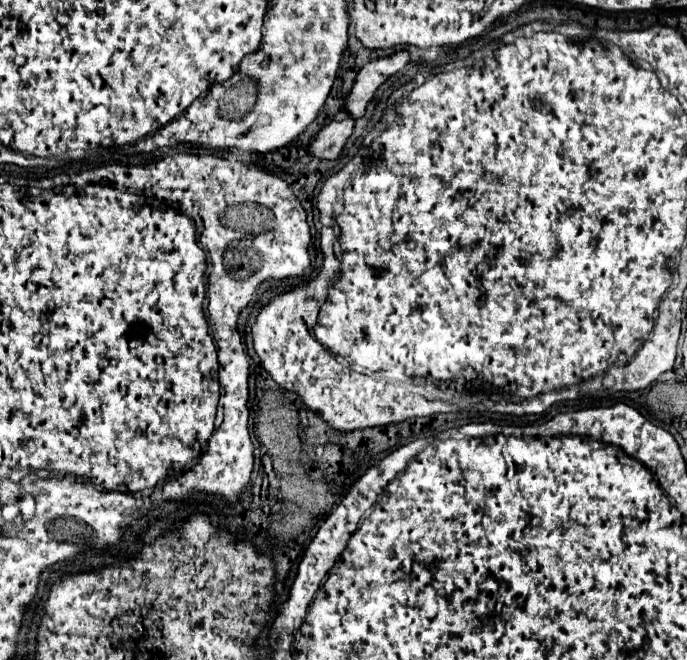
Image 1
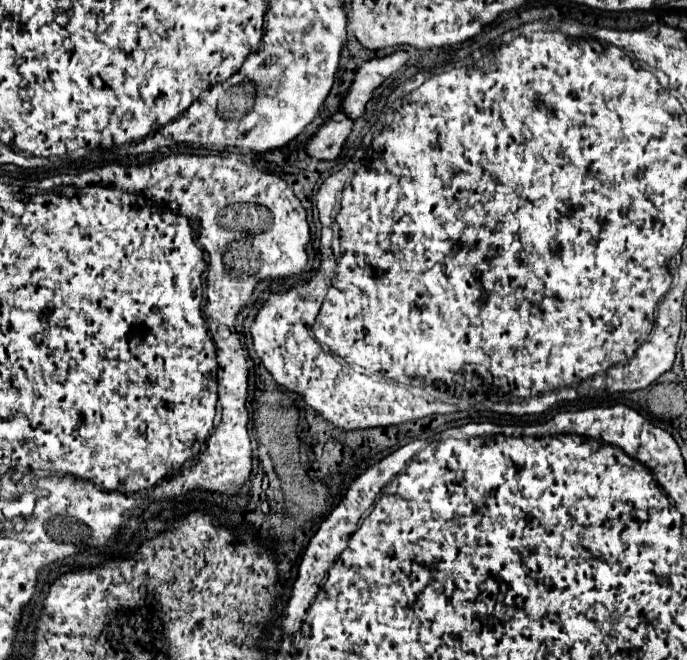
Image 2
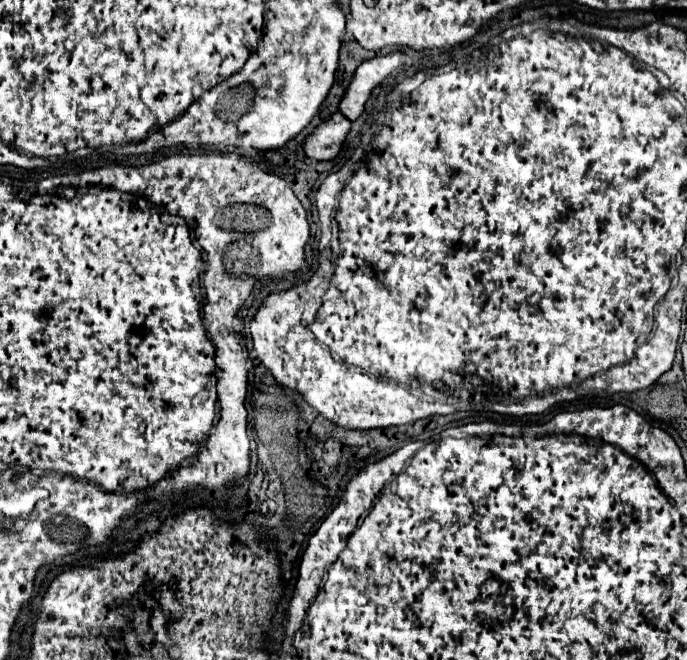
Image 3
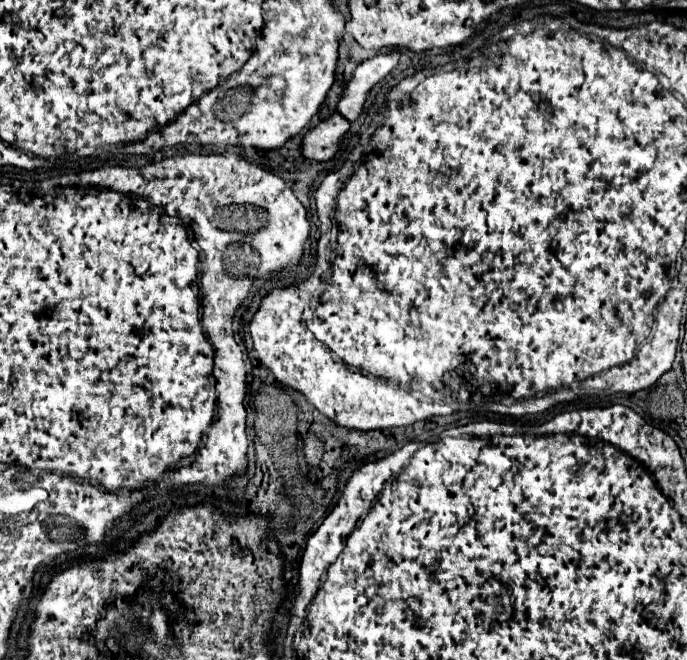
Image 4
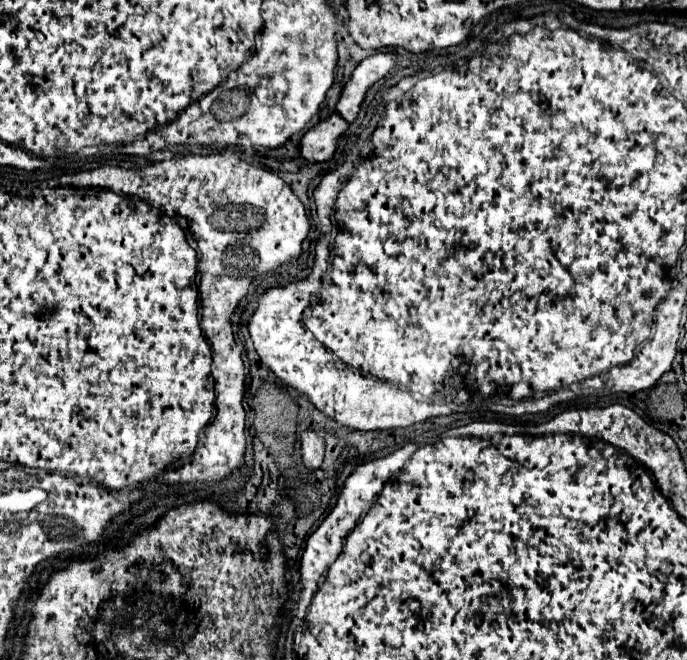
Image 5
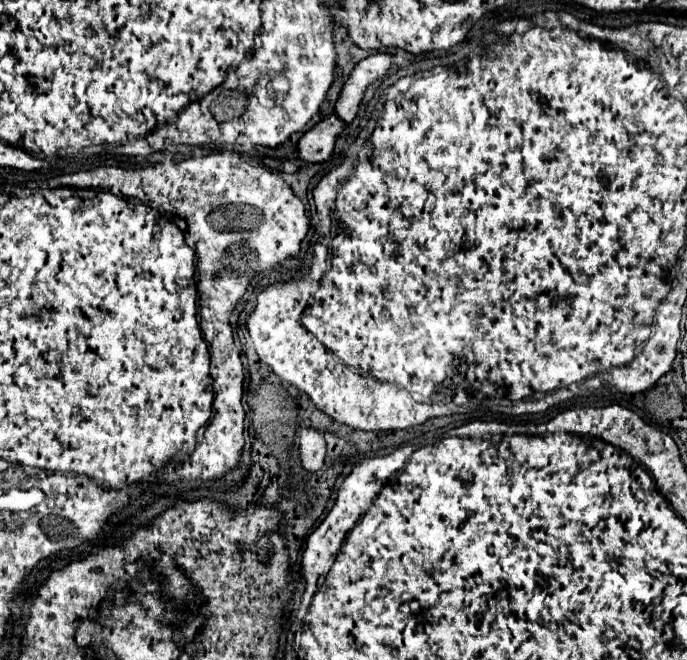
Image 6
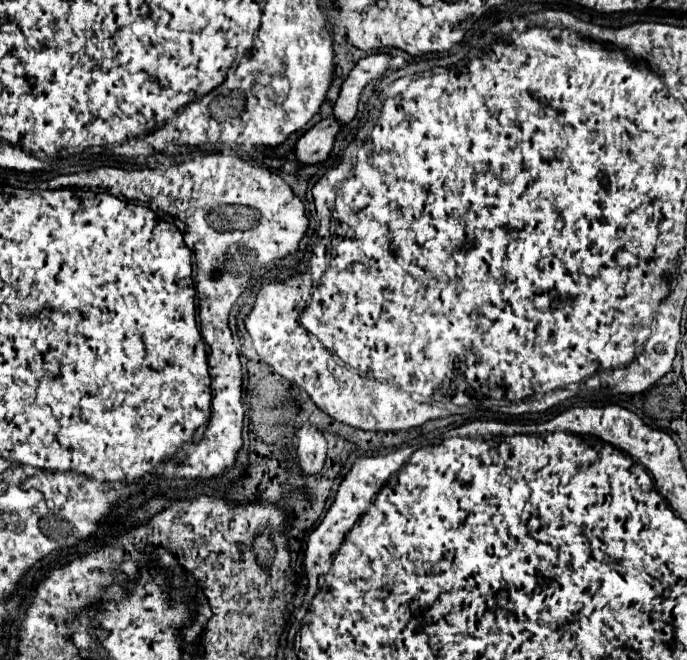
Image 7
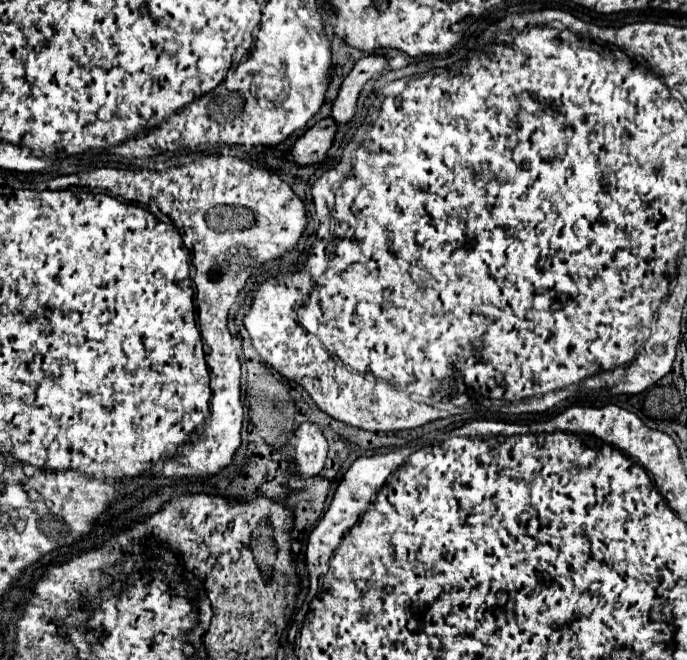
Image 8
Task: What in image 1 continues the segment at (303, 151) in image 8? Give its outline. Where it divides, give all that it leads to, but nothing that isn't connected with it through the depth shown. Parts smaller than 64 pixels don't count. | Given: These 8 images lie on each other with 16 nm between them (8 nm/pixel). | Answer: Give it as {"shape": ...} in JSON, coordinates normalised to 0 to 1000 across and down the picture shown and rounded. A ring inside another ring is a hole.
{"shape":[[[492,170],[448,218],[448,230],[466,242],[489,242],[501,215],[512,203],[515,182],[504,170]]]}

